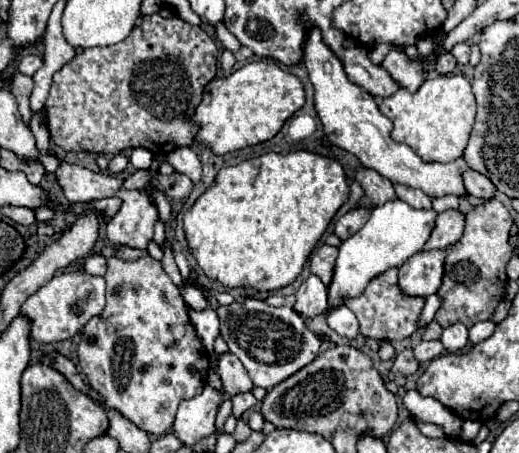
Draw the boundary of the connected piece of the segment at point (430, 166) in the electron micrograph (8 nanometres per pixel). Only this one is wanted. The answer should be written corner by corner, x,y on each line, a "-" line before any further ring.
315,28
309,32
305,42
305,56
303,64
309,70
311,84
315,88
315,108
323,122
323,130
327,138
337,144
339,148
355,154
365,168
377,170
381,176
389,178
393,184
405,184
411,188
423,190
427,196
437,196
437,184
449,190
461,188
463,172
469,168
463,158
457,158
453,162
437,164
437,162
423,162
409,146
397,144
391,140
393,122
383,116
373,100
371,94
367,94
361,86
353,84
343,64
337,60
337,56
323,44
321,32

